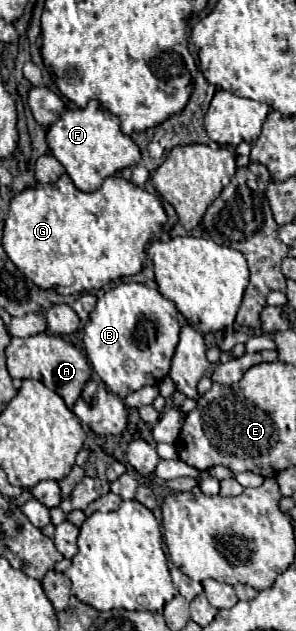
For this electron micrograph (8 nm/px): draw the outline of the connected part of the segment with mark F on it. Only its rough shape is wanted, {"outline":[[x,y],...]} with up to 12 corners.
{"outline":[[99,102],[67,110],[49,130],[73,184],[95,192],[141,160]]}

